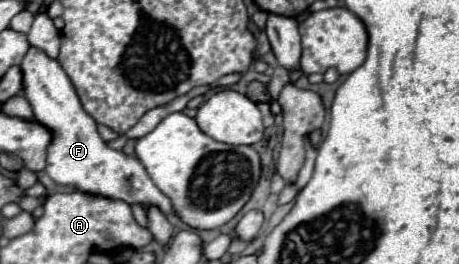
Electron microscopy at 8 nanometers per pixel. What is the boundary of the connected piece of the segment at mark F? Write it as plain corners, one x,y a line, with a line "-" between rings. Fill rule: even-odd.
29,48
21,62
23,70
23,92
29,100
35,118
43,122
43,126
51,126
55,138
47,148
47,168
45,172
63,186
73,186
79,192
123,200
129,206
139,204
145,210
157,206
163,214
173,214
169,198
151,182
145,166
125,152
109,148
97,132
97,122
85,114
77,92
63,72
61,64
49,58
39,48

